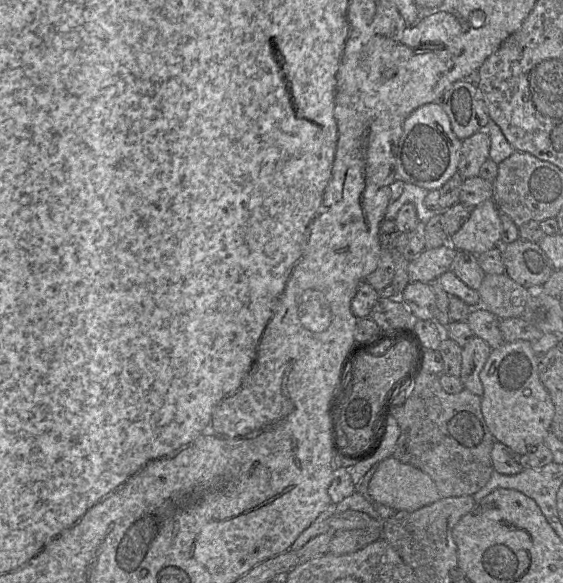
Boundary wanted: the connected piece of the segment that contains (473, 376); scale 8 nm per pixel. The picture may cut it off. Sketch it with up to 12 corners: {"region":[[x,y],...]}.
{"region":[[474,336],[462,347],[464,387],[482,397],[480,372],[492,348]]}

